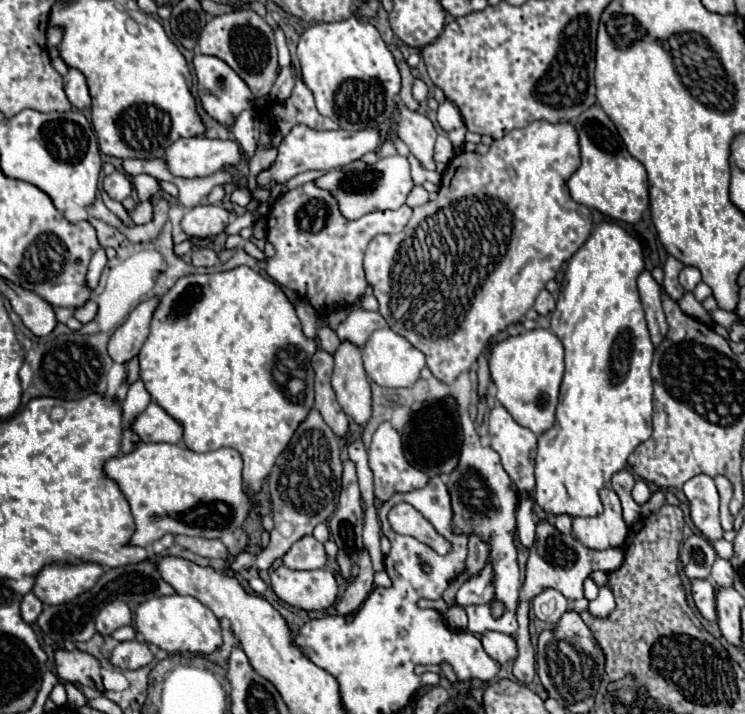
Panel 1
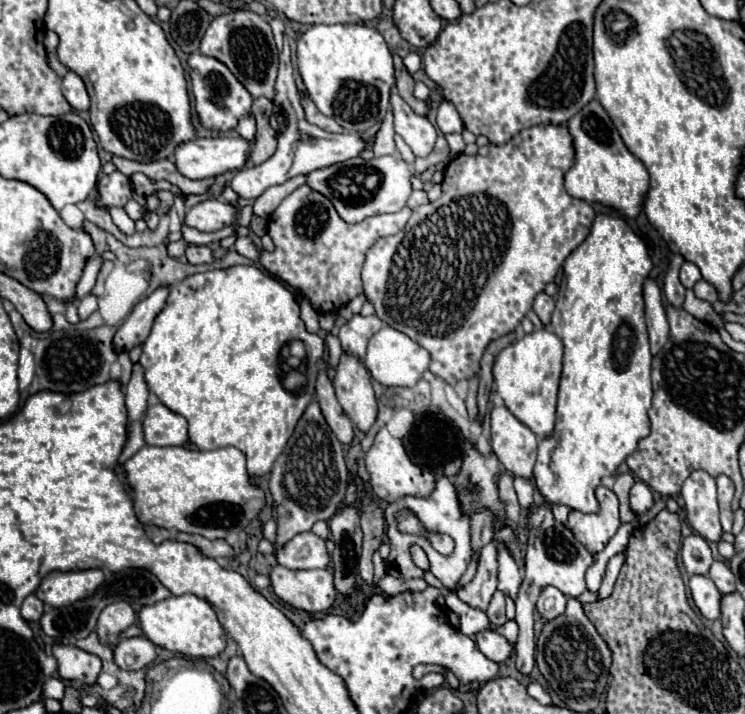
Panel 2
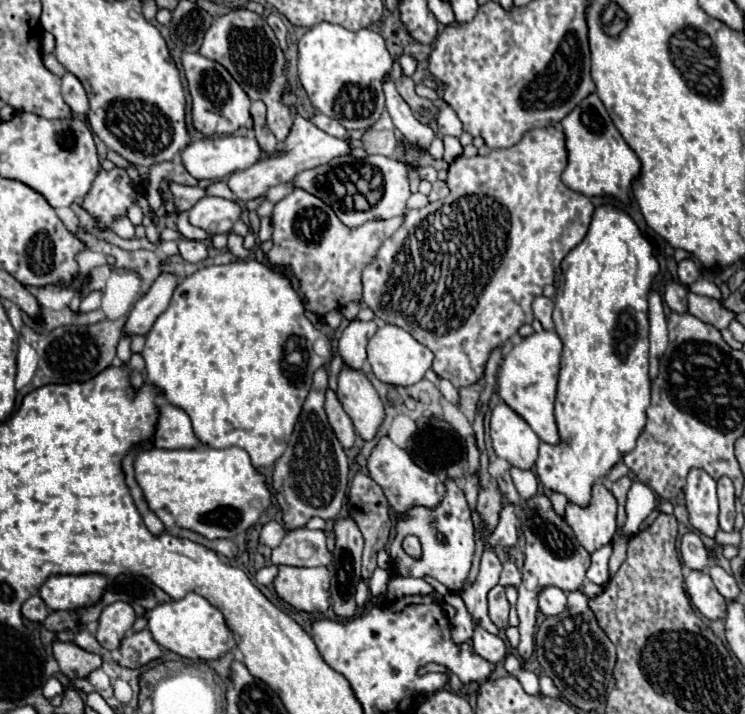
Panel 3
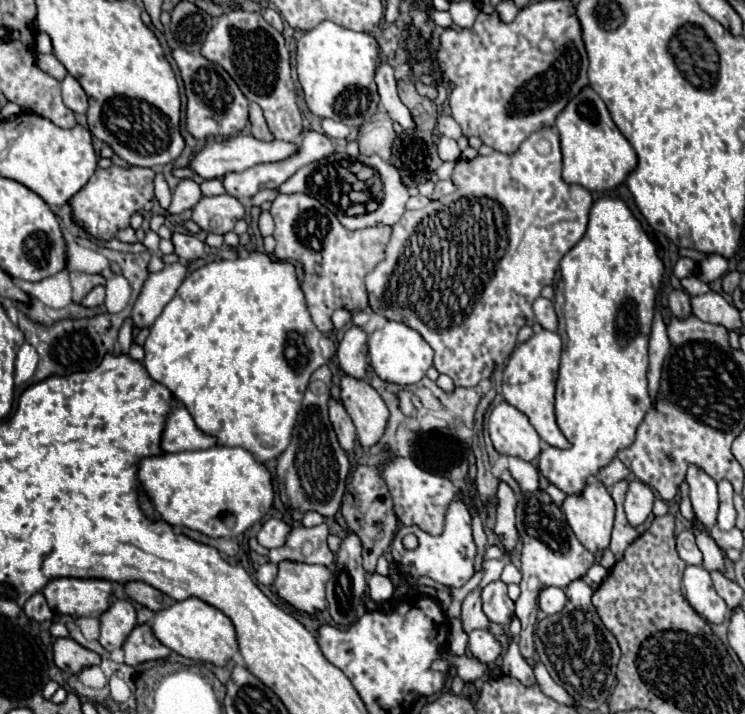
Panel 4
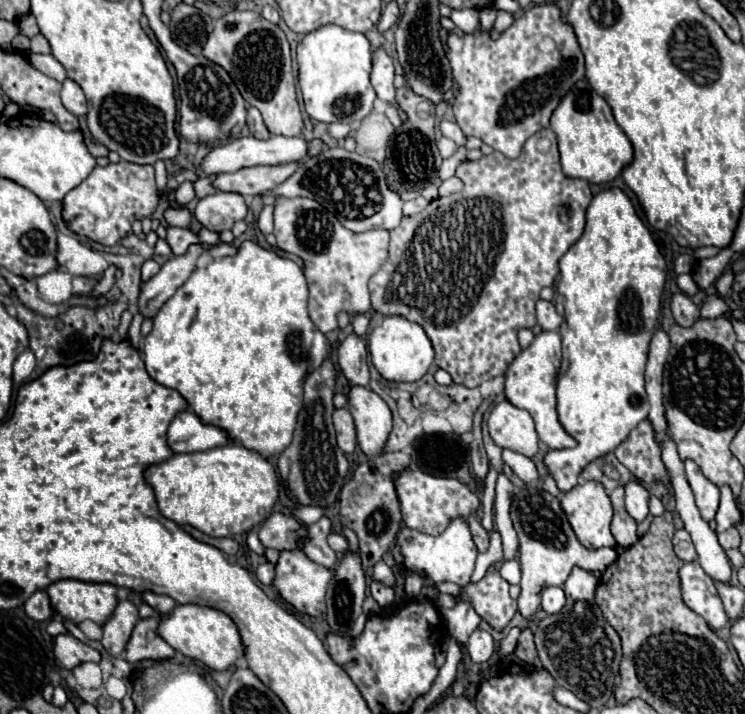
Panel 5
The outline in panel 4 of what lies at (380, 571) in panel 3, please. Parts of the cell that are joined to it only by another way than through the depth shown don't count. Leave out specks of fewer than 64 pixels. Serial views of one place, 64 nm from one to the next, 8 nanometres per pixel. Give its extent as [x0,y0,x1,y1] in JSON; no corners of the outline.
[368,572,394,602]

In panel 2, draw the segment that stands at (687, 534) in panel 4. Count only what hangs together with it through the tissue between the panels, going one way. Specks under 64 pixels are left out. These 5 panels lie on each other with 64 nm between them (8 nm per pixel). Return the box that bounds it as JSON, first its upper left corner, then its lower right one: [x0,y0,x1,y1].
[680,534,714,576]

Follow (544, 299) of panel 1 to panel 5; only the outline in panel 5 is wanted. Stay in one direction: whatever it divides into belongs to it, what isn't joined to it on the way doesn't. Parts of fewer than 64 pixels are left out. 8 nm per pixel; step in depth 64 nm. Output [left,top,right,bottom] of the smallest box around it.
[536,300,562,330]

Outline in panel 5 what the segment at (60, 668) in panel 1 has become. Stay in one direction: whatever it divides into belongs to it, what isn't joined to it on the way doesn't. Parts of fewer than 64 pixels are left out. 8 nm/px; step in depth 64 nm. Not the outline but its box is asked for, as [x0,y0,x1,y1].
[54,634,100,670]

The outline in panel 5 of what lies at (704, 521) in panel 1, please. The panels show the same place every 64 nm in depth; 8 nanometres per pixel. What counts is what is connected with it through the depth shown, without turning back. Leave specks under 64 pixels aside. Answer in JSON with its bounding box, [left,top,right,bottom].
[684,460,720,522]

